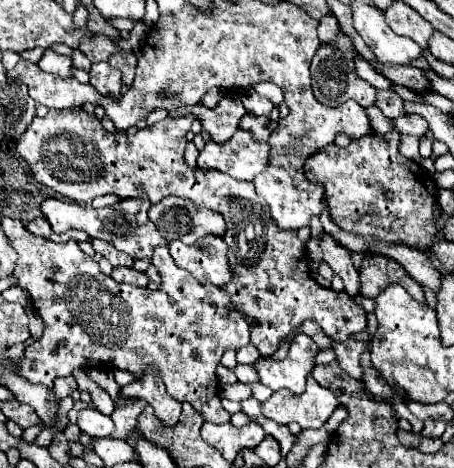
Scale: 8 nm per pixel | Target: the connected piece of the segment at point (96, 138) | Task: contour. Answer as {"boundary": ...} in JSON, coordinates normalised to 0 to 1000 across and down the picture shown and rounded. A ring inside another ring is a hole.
{"boundary":[[[106,237],[97,254],[70,254],[62,280],[35,301],[35,327],[62,348],[75,387],[176,438],[194,438],[207,421],[238,412],[256,412],[269,425],[317,421],[330,425],[330,434],[383,417],[485,451],[502,476],[489,511],[502,524],[502,562],[511,571],[511,596],[489,618],[511,630],[511,647],[520,647],[537,682],[546,682],[555,737],[577,763],[599,763],[612,737],[643,720],[678,682],[696,686],[696,694],[744,733],[802,707],[811,694],[806,665],[780,643],[775,686],[758,686],[758,699],[749,699],[749,686],[705,677],[705,665],[740,665],[744,635],[736,622],[709,618],[683,596],[674,524],[656,511],[652,494],[626,494],[590,468],[590,438],[573,434],[559,391],[520,387],[485,365],[449,370],[405,348],[410,284],[427,254],[423,246],[366,250],[295,288],[278,288],[220,271],[225,263],[207,241]]]}

